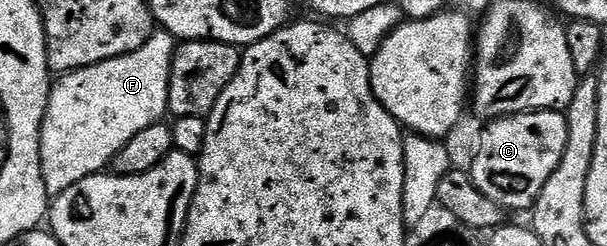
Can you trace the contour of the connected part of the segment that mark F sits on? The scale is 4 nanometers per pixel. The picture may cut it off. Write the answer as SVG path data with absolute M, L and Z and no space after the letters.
M162 29L156 30L133 53L101 61L97 65L66 72L54 84L43 118L43 140L39 156L48 196L60 195L65 189L110 168L112 161L149 125L168 114L169 77L177 40Z

